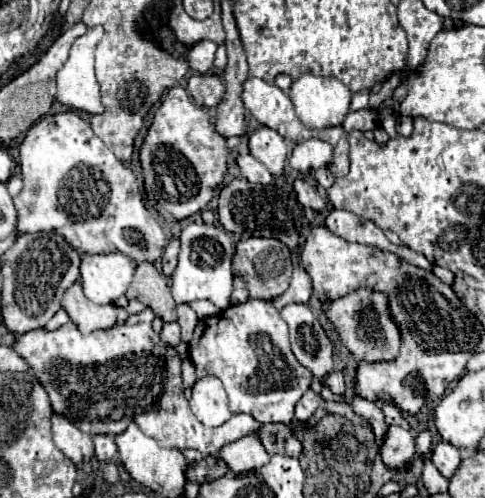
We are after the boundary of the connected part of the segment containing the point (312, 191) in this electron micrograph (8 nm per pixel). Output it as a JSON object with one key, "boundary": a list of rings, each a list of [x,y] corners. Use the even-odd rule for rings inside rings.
{"boundary":[[[300,177],[294,179],[294,191],[296,191],[298,201],[304,207],[310,207],[314,211],[322,211],[326,207],[326,199],[320,195],[320,191],[312,183],[308,183],[308,181],[300,179]]]}

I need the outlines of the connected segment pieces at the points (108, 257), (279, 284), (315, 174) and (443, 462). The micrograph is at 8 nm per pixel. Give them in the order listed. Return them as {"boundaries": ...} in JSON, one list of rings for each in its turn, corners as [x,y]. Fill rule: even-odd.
{"boundaries":[[[[124,253],[82,255],[80,281],[84,295],[94,303],[116,303],[134,279],[136,261]]],[[[248,237],[236,243],[236,253],[232,259],[234,269],[244,277],[248,283],[248,291],[252,299],[272,299],[280,293],[284,293],[290,285],[292,279],[292,259],[290,259],[290,249],[278,241],[278,239],[266,239],[266,237]]],[[[316,169],[316,171],[312,171],[312,179],[314,179],[320,187],[324,187],[324,189],[328,189],[328,187],[334,183],[334,177],[332,177],[332,173],[330,173],[328,169]]],[[[438,441],[436,447],[432,449],[432,463],[434,463],[436,469],[438,469],[444,477],[448,477],[448,479],[454,475],[454,471],[456,471],[458,465],[460,465],[460,461],[462,461],[460,451],[458,451],[454,445],[446,443],[446,441]]]]}

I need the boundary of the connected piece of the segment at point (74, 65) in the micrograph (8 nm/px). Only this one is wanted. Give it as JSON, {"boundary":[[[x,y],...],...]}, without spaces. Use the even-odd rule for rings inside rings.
{"boundary":[[[98,25],[98,27],[90,27],[82,37],[78,37],[72,45],[68,61],[62,65],[62,69],[58,71],[58,77],[56,77],[56,83],[58,83],[56,99],[62,105],[68,105],[76,111],[84,111],[90,115],[98,115],[104,111],[104,107],[100,103],[100,87],[94,77],[94,49],[96,49],[98,41],[102,39],[102,33],[104,33],[104,29]]]}

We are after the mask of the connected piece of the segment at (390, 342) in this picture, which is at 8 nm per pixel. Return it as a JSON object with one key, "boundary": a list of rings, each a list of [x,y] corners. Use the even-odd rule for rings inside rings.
{"boundary":[[[358,289],[350,293],[350,297],[340,297],[338,301],[330,301],[322,305],[326,317],[334,323],[340,339],[350,349],[356,361],[380,361],[380,359],[394,359],[400,349],[400,333],[394,321],[390,319],[386,295],[370,289]]]}

